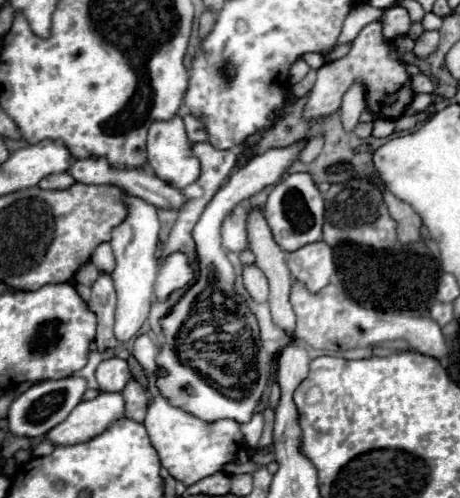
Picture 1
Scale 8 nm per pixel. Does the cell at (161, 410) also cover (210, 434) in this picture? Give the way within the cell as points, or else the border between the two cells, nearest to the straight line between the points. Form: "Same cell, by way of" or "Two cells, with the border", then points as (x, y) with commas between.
Same cell, by way of (197, 425)

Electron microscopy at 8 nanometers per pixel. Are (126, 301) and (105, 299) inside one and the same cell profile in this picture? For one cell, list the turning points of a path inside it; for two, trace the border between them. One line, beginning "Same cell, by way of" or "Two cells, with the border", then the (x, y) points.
Two cells, with the border (111, 274), (117, 298), (117, 304), (114, 314), (114, 336), (117, 338), (117, 341), (119, 342), (119, 345), (121, 347)

